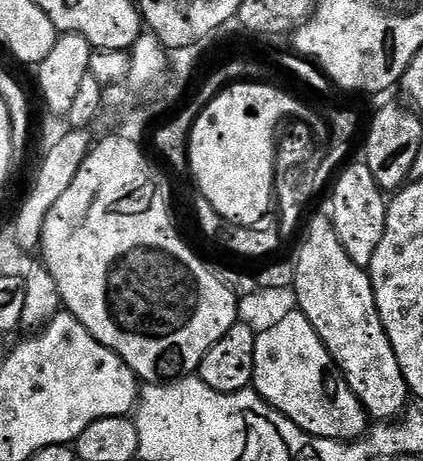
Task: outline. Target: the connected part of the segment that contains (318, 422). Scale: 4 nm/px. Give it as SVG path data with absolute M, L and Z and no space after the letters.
M299 310L287 314L282 322L278 322L270 329L263 330L256 337L254 346L254 378L252 379L254 390L258 395L278 409L290 422L294 422L302 430L310 435L327 440L343 440L351 442L361 439L369 431L370 417L362 406L362 402L350 390L350 386L340 375L332 360L332 355L326 350L322 338L310 326L310 322Z

